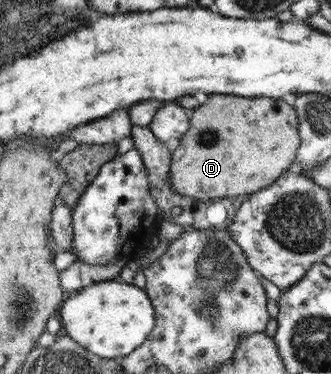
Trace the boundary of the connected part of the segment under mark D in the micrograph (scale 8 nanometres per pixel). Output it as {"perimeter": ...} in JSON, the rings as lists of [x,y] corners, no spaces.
{"perimeter":[[[210,94],[203,98],[203,102],[193,110],[189,111],[189,128],[181,137],[180,145],[171,152],[172,163],[170,163],[169,184],[173,190],[180,195],[197,199],[198,201],[221,201],[222,198],[231,199],[238,202],[249,195],[272,185],[281,177],[282,173],[292,169],[292,165],[297,158],[298,148],[301,147],[300,118],[297,110],[284,100],[271,97],[256,97],[256,99],[244,99],[242,96],[230,94]]]}

